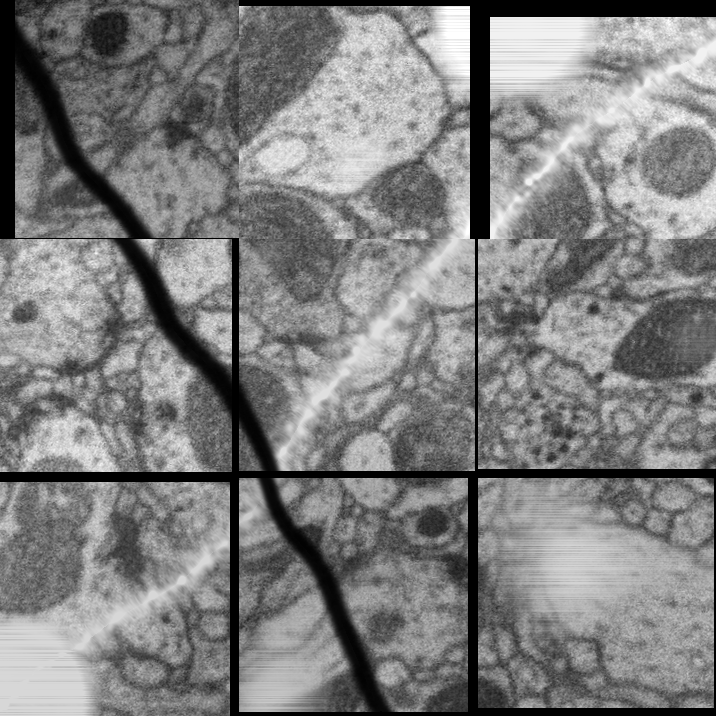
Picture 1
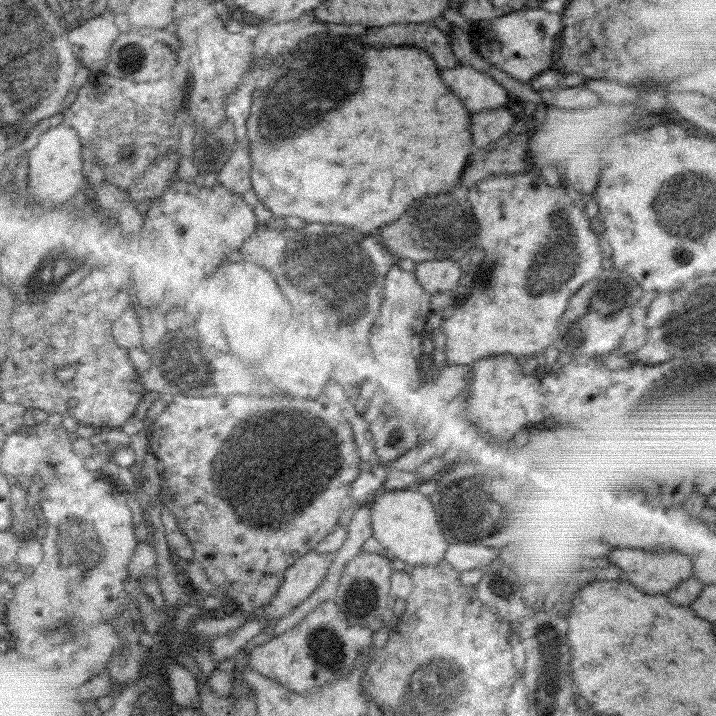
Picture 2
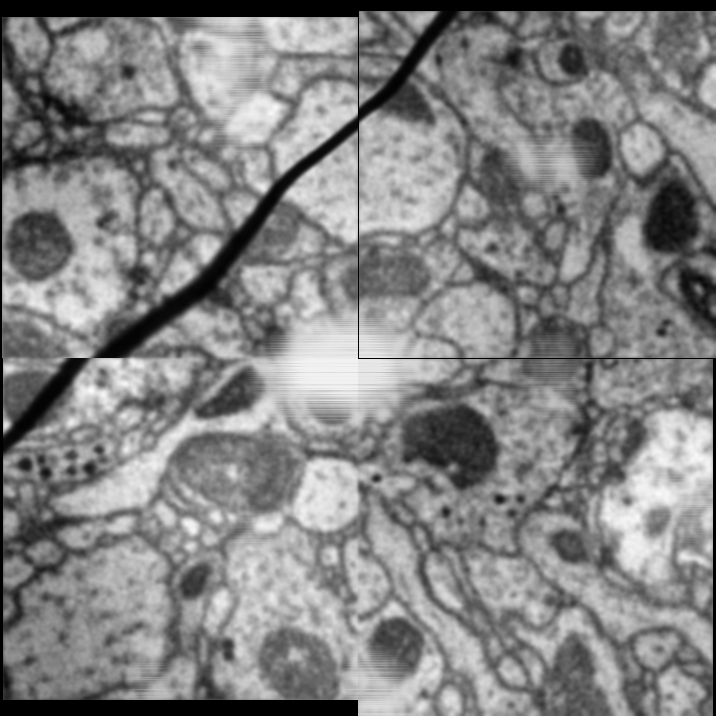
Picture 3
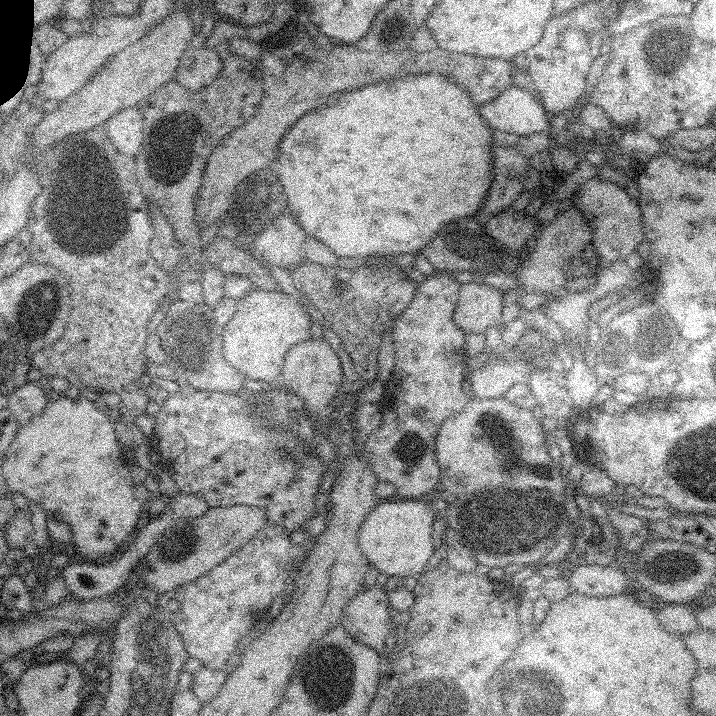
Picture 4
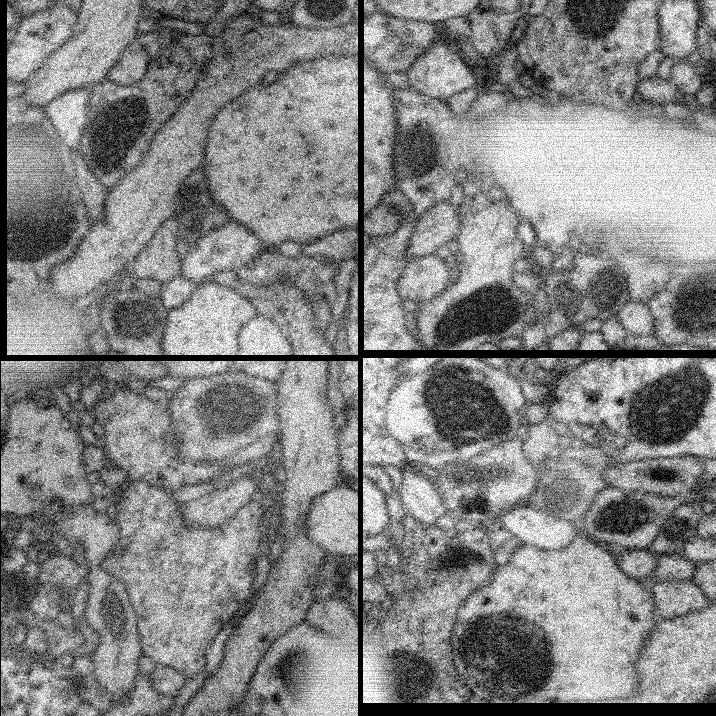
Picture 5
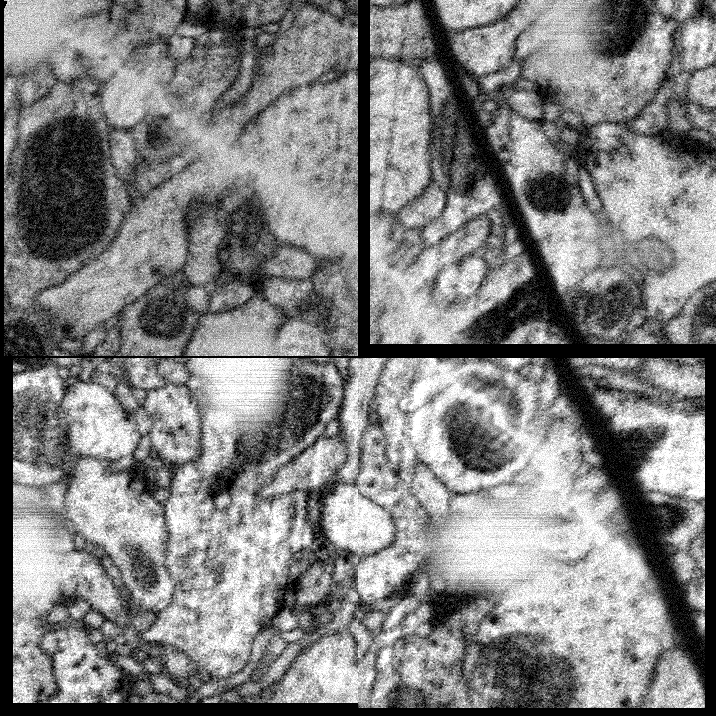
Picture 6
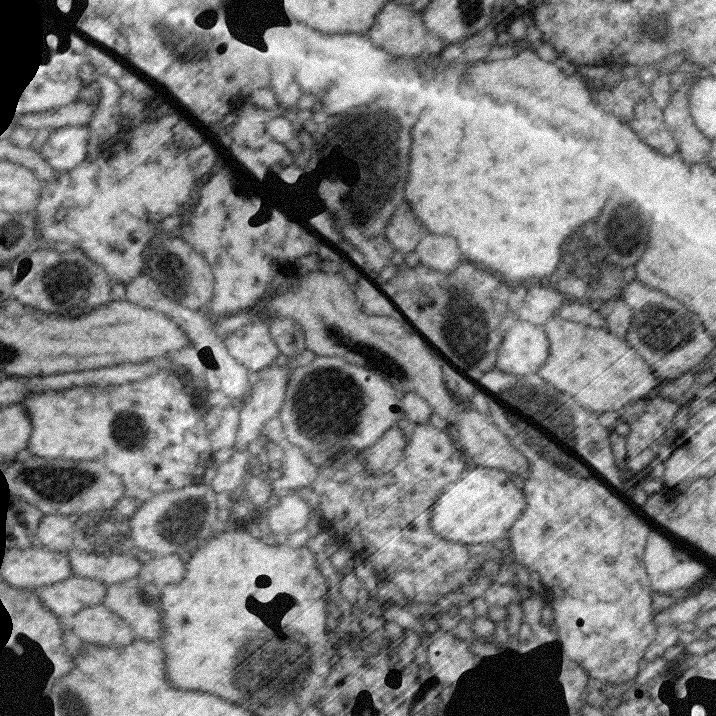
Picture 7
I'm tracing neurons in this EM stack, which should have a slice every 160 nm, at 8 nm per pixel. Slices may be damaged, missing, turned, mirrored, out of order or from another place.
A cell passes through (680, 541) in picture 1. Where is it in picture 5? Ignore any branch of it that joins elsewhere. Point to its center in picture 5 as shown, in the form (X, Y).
(674, 599)

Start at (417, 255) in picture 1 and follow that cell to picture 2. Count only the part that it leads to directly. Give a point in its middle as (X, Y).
(397, 336)

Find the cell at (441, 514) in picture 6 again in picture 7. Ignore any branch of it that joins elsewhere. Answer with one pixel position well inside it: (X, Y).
(381, 456)

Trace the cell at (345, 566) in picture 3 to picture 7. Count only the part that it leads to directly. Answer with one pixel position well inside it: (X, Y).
(451, 661)

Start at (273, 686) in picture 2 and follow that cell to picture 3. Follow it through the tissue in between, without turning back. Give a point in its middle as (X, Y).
(450, 703)

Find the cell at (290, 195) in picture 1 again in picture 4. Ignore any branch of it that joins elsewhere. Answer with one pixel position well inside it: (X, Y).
(361, 305)

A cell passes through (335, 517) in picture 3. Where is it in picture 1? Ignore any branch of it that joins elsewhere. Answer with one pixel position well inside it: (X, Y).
(367, 461)

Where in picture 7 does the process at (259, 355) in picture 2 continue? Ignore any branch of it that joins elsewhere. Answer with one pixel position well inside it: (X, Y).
(599, 370)

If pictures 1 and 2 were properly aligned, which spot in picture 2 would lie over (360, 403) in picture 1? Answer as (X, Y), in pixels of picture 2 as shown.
(415, 464)

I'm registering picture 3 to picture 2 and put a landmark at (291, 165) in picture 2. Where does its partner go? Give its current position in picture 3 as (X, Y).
(405, 171)

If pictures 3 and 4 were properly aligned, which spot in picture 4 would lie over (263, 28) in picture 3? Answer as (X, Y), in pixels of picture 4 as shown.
(529, 32)

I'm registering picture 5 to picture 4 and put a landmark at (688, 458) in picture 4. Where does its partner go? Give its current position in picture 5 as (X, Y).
(652, 405)

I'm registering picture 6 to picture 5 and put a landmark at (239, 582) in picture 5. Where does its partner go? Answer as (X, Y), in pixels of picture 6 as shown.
(285, 578)

